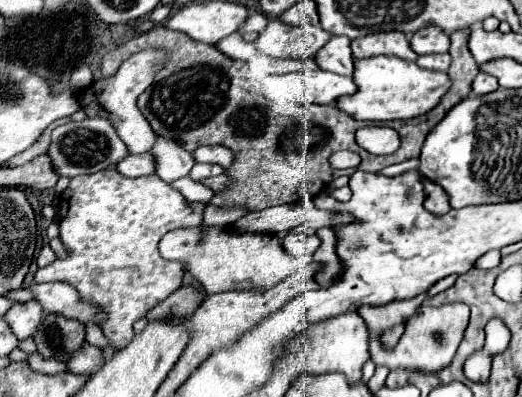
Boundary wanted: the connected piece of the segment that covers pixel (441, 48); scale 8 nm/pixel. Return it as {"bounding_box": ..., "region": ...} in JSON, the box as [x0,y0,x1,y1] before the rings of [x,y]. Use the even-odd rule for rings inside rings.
{"bounding_box":[411,27,449,55],"region":[[[423,27],[413,33],[411,37],[411,49],[417,55],[427,53],[447,53],[449,49],[449,37],[439,31],[439,27]]]}

